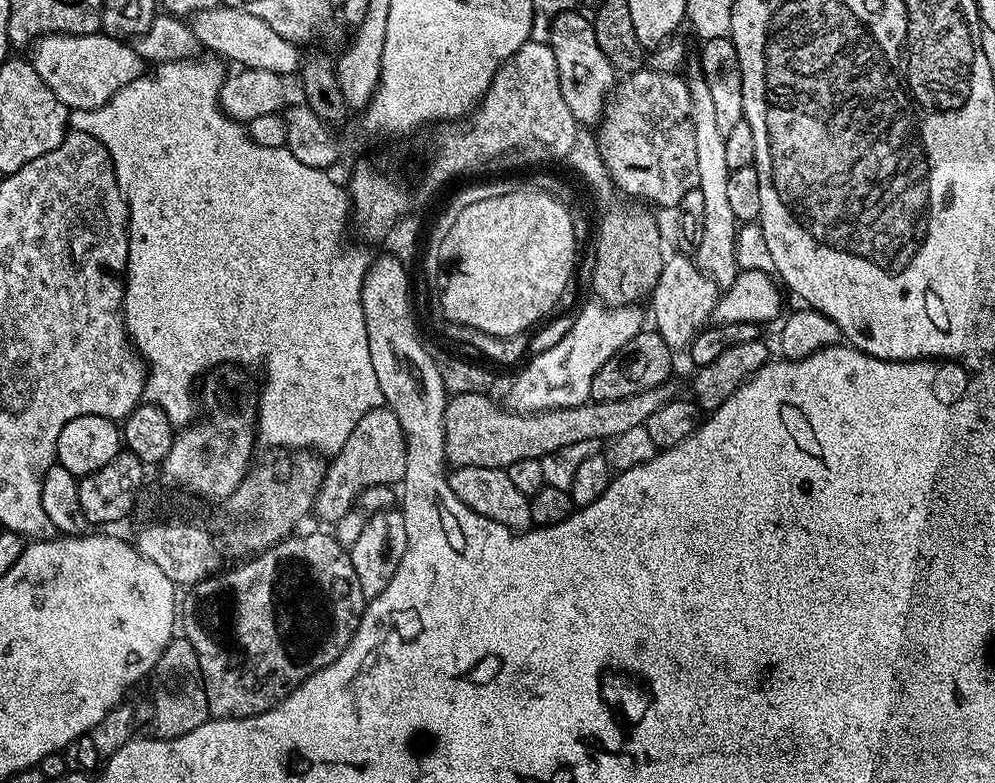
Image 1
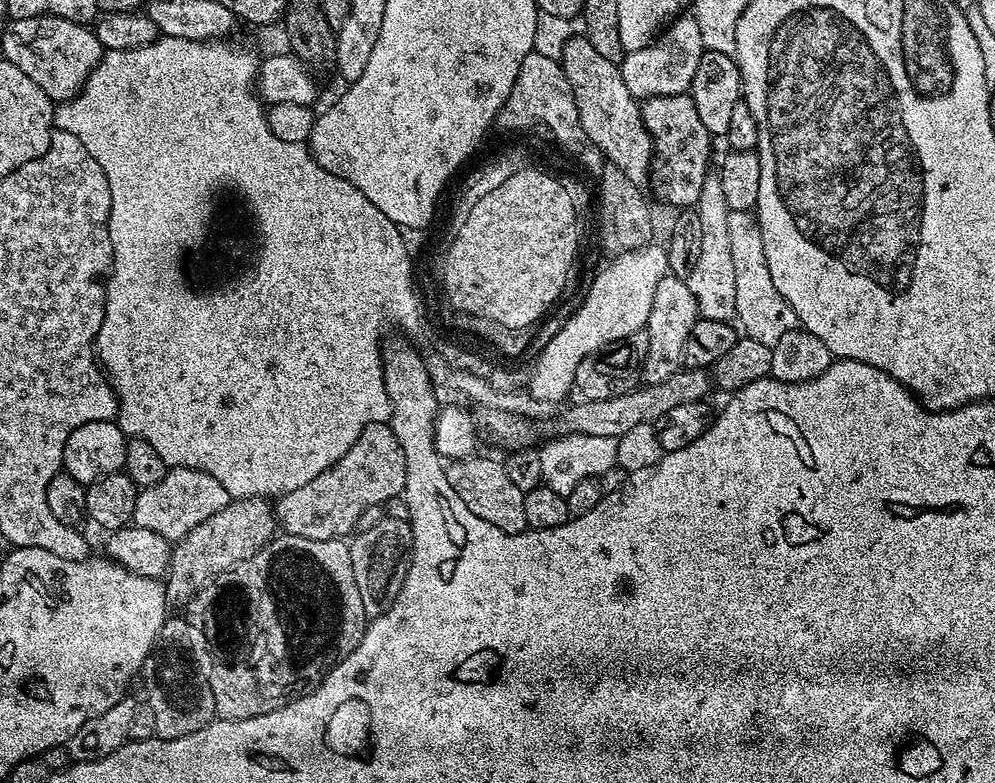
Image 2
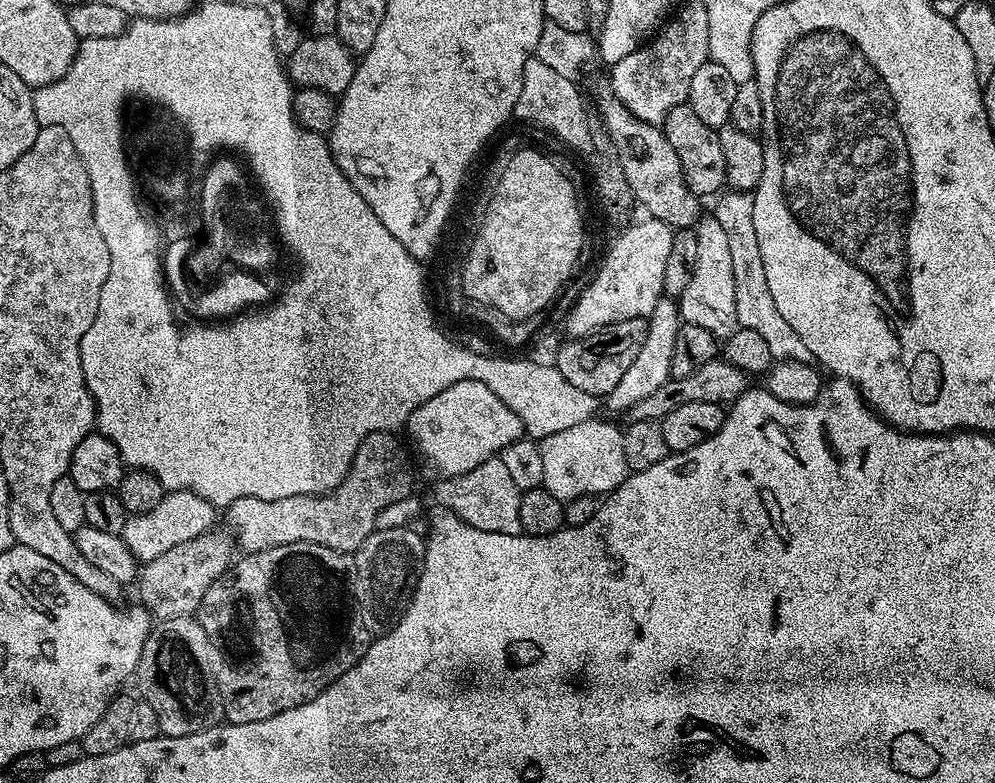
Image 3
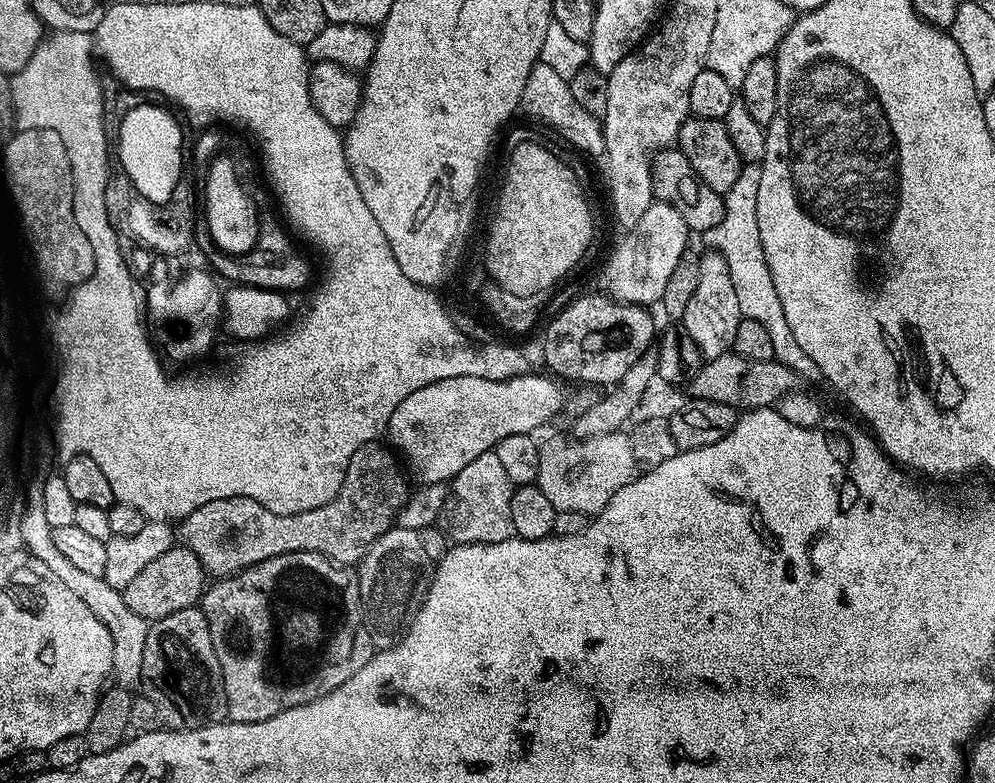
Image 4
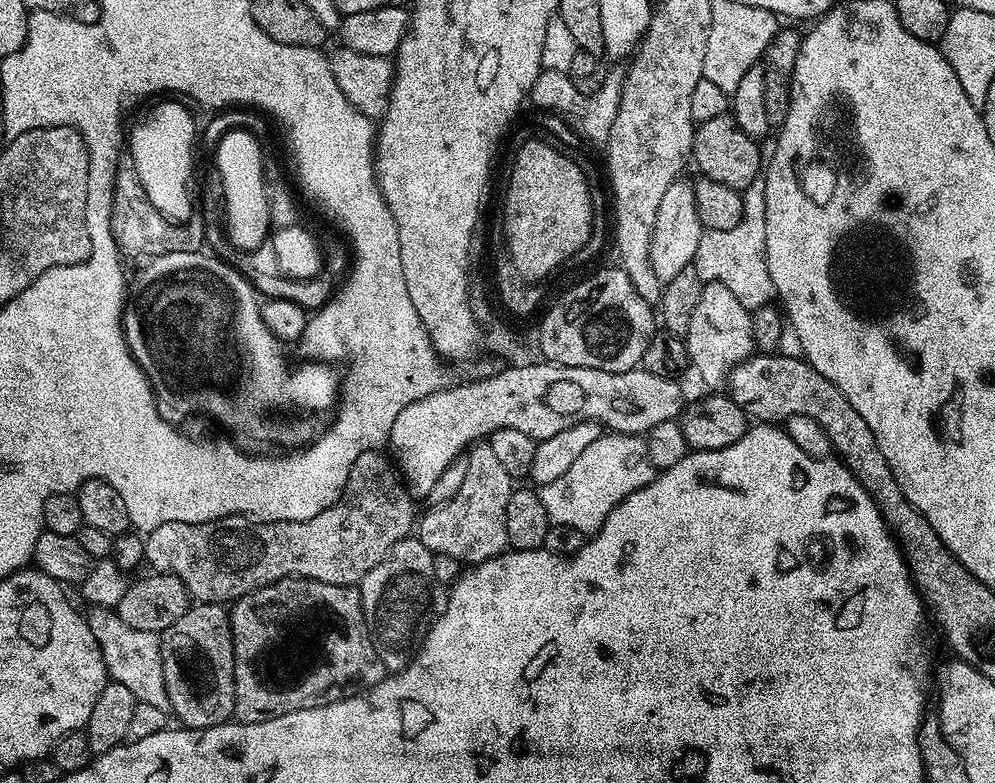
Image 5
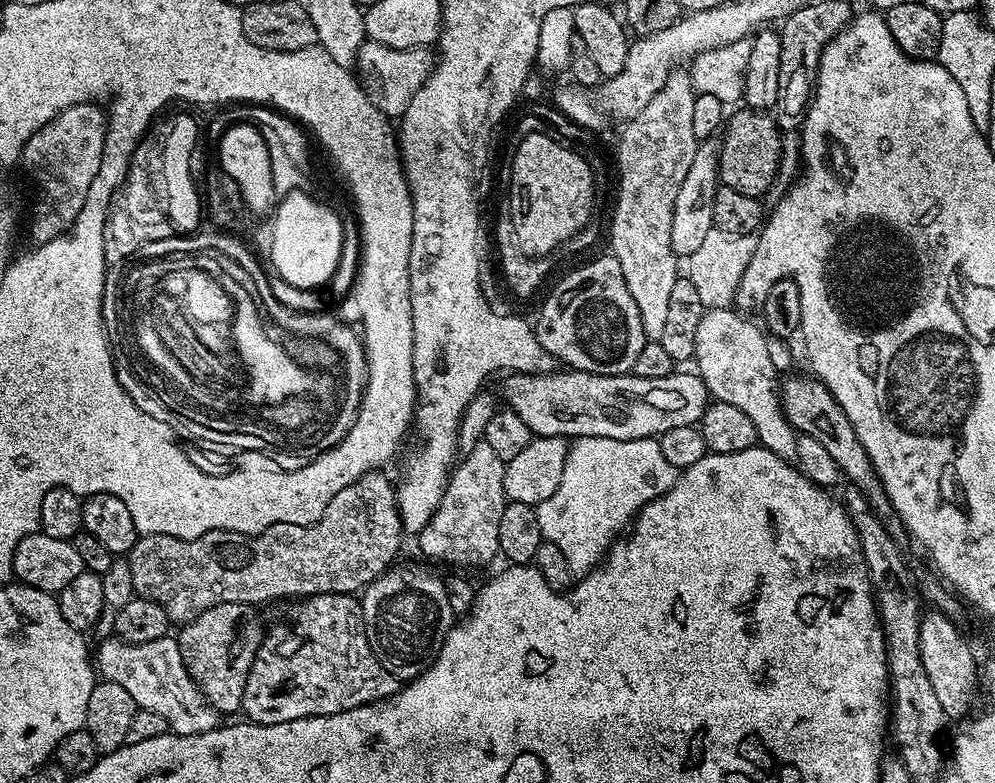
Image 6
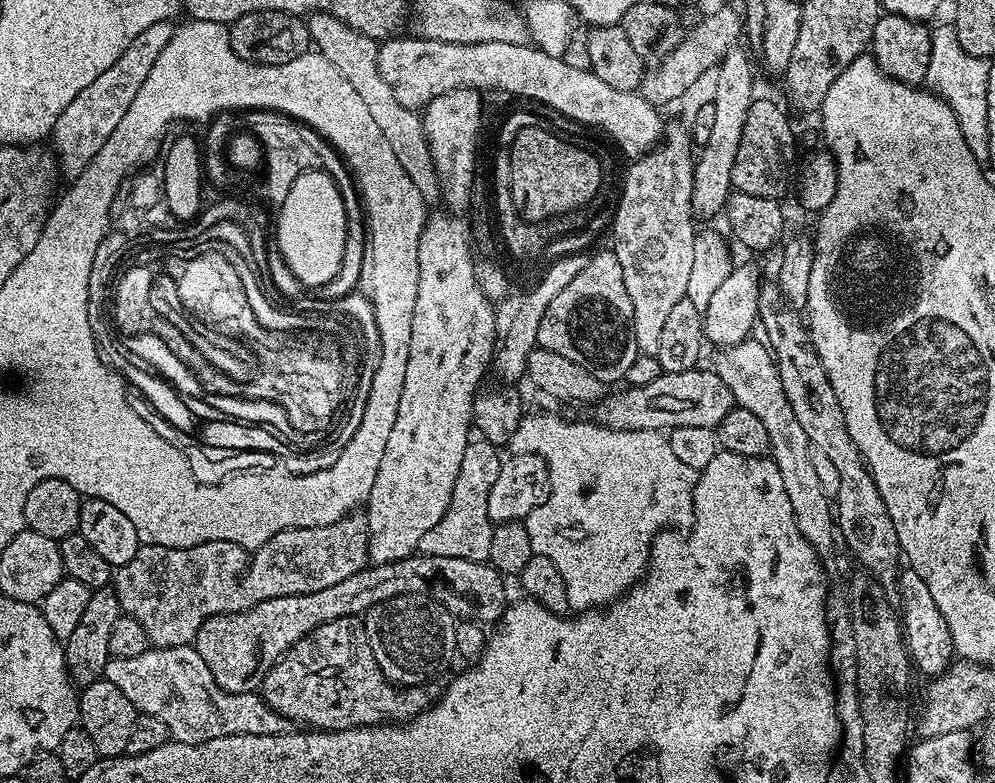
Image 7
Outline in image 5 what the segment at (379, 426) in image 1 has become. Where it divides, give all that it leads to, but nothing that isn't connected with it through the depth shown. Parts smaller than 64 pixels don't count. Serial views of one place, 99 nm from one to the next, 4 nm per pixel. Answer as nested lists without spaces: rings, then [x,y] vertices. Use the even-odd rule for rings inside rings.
[[[373,450],[366,454],[358,454],[358,459],[354,461],[354,466],[348,475],[348,481],[344,487],[344,493],[337,498],[334,503],[322,510],[322,514],[318,514],[314,518],[306,518],[305,520],[266,520],[259,521],[255,518],[246,516],[223,516],[220,520],[211,520],[205,524],[191,524],[190,522],[162,522],[162,526],[158,526],[153,532],[147,533],[144,539],[144,558],[143,563],[152,567],[149,568],[153,573],[163,574],[165,576],[176,576],[184,583],[184,588],[188,591],[189,597],[193,601],[201,604],[222,604],[227,605],[229,602],[235,602],[242,599],[246,594],[250,594],[259,588],[270,586],[279,580],[286,580],[301,576],[302,578],[310,578],[318,582],[330,582],[334,586],[359,585],[360,579],[370,570],[374,570],[374,566],[378,566],[378,562],[382,562],[382,558],[386,558],[389,550],[400,540],[409,539],[411,530],[418,520],[418,511],[414,505],[414,497],[409,494],[405,481],[402,479],[401,473],[394,467],[393,461],[380,450]]]

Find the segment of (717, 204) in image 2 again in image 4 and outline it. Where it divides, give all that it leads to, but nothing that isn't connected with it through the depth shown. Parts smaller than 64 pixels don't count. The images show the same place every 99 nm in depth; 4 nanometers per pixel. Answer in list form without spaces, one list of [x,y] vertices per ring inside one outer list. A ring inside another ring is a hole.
[[[705,251],[700,257],[698,287],[686,306],[682,321],[683,328],[688,331],[690,338],[694,338],[705,361],[718,358],[731,349],[734,330],[738,330],[741,318],[738,297],[734,294],[734,281],[730,278],[730,266],[726,266],[726,258],[722,258],[718,251]]]

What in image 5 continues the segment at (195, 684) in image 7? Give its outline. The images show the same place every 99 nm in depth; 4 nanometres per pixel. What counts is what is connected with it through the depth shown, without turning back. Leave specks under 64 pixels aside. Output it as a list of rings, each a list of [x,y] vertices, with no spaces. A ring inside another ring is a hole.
[[[89,607],[87,611],[88,625],[98,642],[109,677],[115,683],[126,686],[126,690],[134,694],[137,702],[146,706],[158,706],[158,710],[168,712],[170,698],[166,694],[166,678],[162,674],[160,636],[154,632],[143,632],[126,626],[126,622],[122,622],[119,614],[111,608]]]

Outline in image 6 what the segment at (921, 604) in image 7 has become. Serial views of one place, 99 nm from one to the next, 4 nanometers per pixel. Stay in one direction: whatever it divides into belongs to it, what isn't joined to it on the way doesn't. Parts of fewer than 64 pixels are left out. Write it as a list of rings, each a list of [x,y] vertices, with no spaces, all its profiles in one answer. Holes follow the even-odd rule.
[[[928,610],[921,615],[918,630],[926,678],[930,678],[930,687],[934,689],[938,702],[942,702],[942,710],[952,718],[962,715],[971,706],[976,692],[978,696],[978,659],[954,623],[944,612]]]

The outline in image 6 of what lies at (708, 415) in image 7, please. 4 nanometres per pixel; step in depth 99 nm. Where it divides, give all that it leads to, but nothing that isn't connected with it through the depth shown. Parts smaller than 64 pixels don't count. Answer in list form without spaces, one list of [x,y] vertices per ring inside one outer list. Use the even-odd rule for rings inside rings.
[[[557,370],[545,376],[512,374],[504,384],[504,400],[507,407],[530,426],[533,437],[562,436],[565,438],[614,438],[615,440],[637,440],[651,436],[658,438],[674,426],[699,425],[702,414],[708,409],[710,397],[708,387],[698,374],[691,371],[673,371],[666,378],[638,378],[631,374],[622,376],[599,376],[593,372]]]

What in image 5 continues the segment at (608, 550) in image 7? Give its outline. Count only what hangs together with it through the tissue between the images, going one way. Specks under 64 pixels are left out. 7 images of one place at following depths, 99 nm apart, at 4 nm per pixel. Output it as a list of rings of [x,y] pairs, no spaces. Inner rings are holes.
[[[617,432],[601,434],[598,442],[590,442],[574,466],[562,478],[542,488],[546,514],[552,524],[572,526],[585,534],[594,534],[606,522],[610,510],[618,506],[634,490],[658,475],[648,457],[648,441],[643,435]]]

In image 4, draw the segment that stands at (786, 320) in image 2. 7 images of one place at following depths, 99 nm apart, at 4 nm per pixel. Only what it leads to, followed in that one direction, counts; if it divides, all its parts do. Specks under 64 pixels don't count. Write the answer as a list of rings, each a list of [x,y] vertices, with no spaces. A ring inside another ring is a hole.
[[[748,162],[741,167],[738,182],[723,193],[724,213],[722,222],[710,231],[703,233],[702,240],[708,243],[709,249],[718,251],[726,258],[726,266],[730,266],[730,278],[734,281],[734,294],[738,297],[738,310],[745,320],[759,322],[770,333],[774,342],[774,359],[782,362],[801,381],[821,379],[818,365],[814,358],[798,346],[790,331],[790,322],[786,322],[786,310],[782,310],[782,298],[778,298],[778,290],[774,290],[774,278],[770,274],[770,266],[766,266],[766,254],[762,250],[762,234],[758,234],[758,182],[760,166],[756,162]]]

